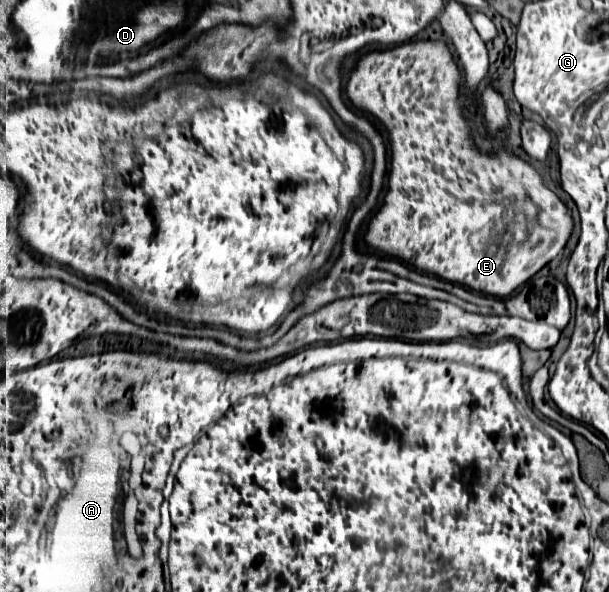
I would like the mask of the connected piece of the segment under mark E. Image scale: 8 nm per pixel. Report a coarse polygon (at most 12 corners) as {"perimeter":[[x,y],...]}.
{"perimeter":[[445,43],[363,55],[389,131],[365,241],[507,297],[573,219],[537,169],[481,155]]}

